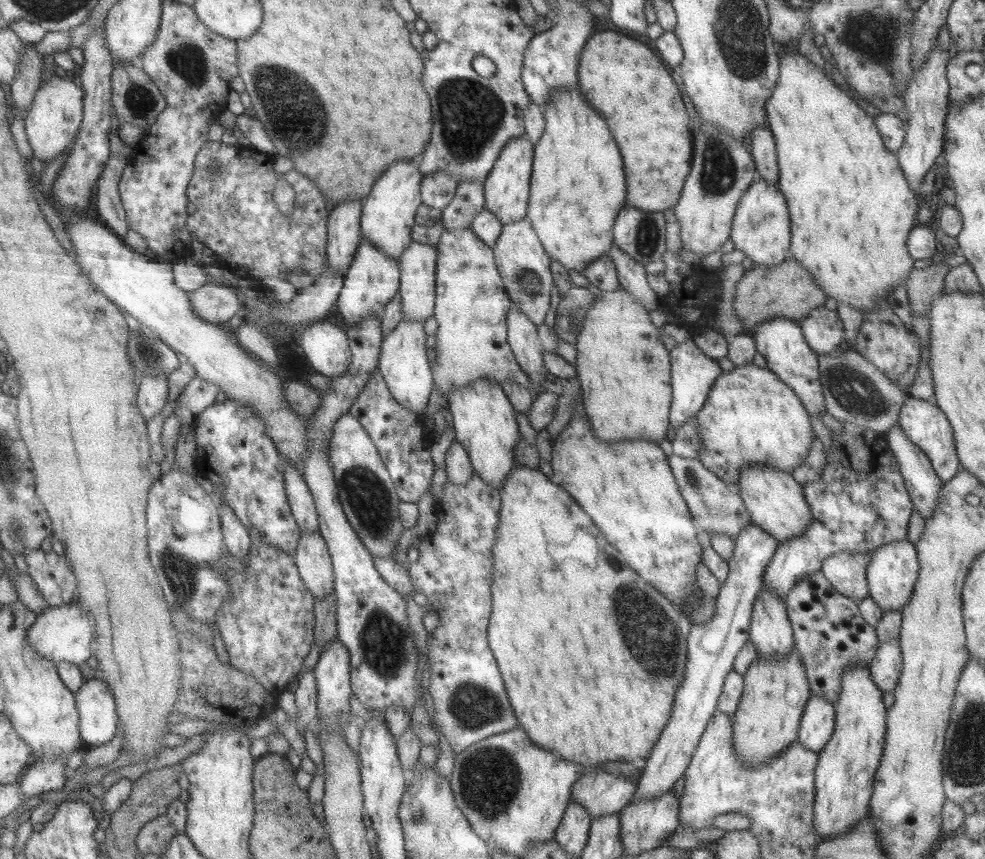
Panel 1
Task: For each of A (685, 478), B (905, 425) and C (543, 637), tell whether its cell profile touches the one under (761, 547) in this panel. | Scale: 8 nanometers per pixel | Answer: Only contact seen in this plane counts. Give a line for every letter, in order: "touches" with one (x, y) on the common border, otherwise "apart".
A: touches (742, 529)
B: apart
C: touches (673, 696)

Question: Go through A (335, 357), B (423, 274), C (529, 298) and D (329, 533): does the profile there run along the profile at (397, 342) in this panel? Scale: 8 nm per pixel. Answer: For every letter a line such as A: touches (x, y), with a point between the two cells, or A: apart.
A: apart
B: touches (412, 319)
C: apart
D: touches (378, 354)

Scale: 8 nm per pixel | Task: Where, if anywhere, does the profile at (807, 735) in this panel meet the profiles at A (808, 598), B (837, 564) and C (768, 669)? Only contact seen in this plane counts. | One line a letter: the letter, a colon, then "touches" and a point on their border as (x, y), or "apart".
A: touches (823, 699)
B: apart
C: touches (800, 718)

